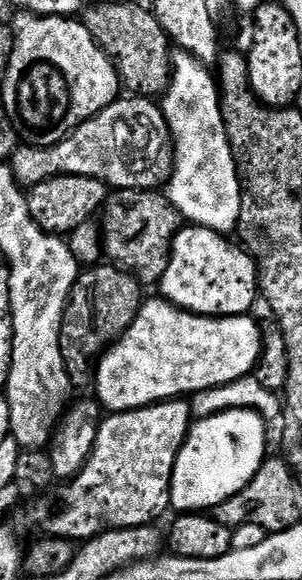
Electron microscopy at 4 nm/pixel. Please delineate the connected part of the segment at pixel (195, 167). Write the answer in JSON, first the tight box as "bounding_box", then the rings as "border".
{"bounding_box":[160,54,244,234],"border":[[[189,54],[173,57],[170,81],[160,100],[160,107],[174,142],[174,172],[165,185],[165,195],[176,206],[183,221],[200,228],[211,228],[213,232],[230,234],[237,229],[242,213],[242,193],[244,181],[240,175],[240,165],[234,155],[230,139],[226,133],[226,123],[222,117],[222,102],[213,75],[207,65]]]}

